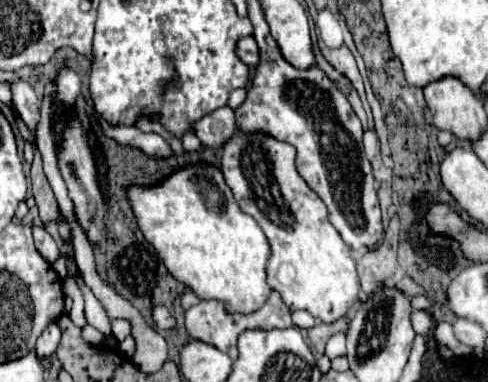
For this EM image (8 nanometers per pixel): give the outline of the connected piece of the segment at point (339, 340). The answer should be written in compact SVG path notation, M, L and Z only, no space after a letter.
M336 333L336 335L330 337L330 341L326 345L326 355L330 359L346 355L346 337L344 337L344 333Z

